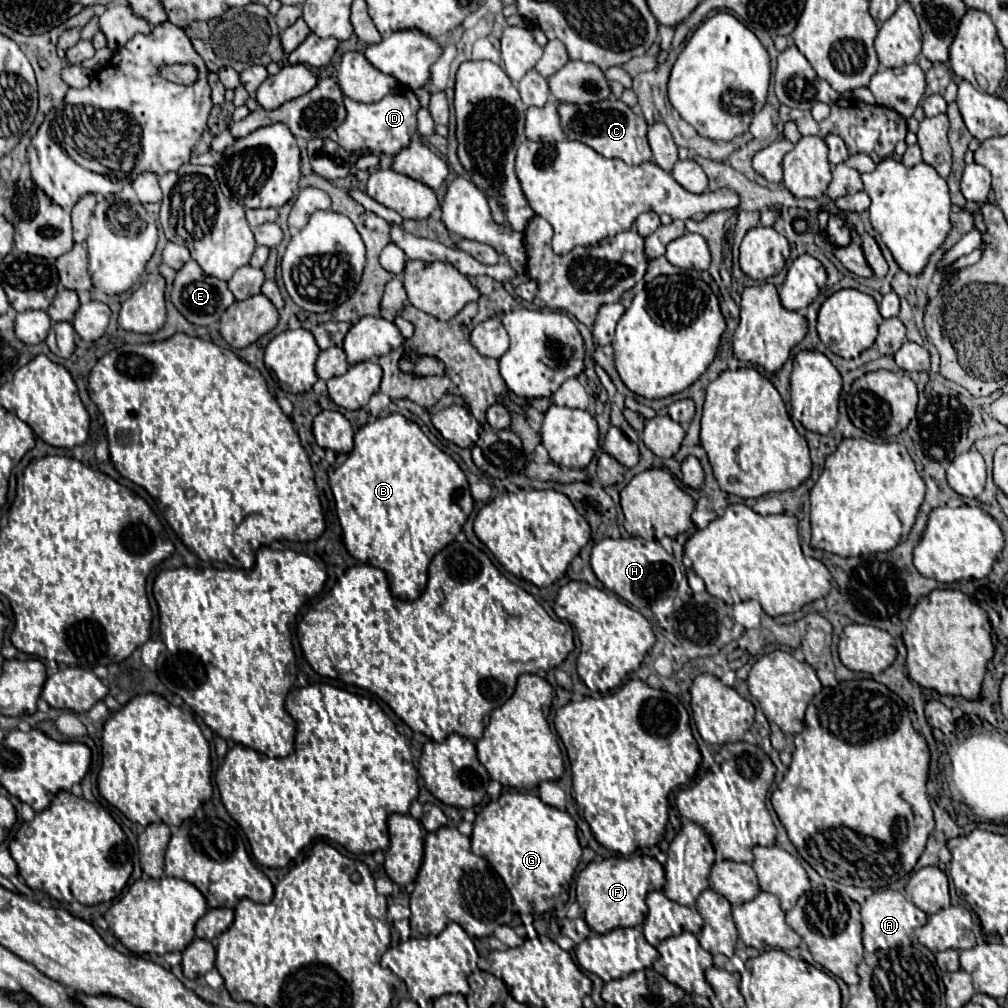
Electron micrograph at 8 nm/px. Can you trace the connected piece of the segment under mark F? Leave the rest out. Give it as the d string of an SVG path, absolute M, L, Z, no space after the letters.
M633 855L631 857L615 856L604 858L598 862L590 862L576 877L576 900L584 908L584 920L590 926L590 930L598 934L606 934L612 928L628 928L628 926L640 926L646 918L646 894L652 890L662 890L666 881L664 867L653 857Z

